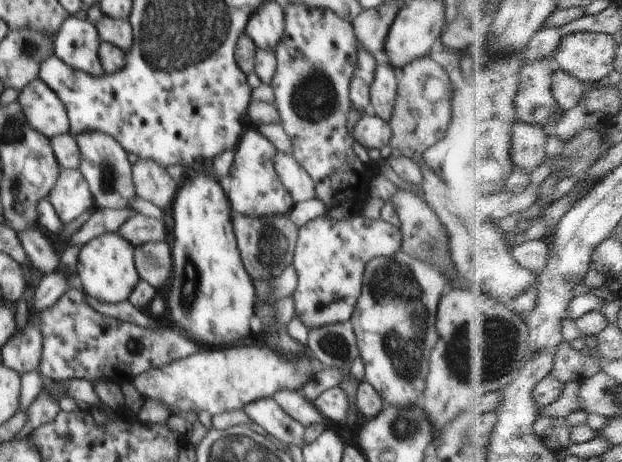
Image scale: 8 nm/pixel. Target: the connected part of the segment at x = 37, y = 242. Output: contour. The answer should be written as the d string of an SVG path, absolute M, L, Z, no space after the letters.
M40 227L29 228L27 232L19 232L18 238L30 262L42 276L55 272L60 262L60 254L53 249L49 238L41 232Z

